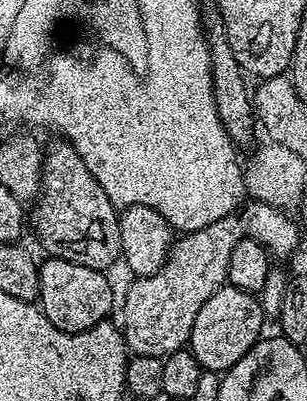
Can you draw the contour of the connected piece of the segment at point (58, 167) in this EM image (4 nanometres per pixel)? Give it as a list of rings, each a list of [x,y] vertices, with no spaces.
[[[58,141],[53,148],[46,150],[43,155],[41,168],[41,194],[36,200],[31,211],[31,231],[37,234],[41,247],[46,256],[55,259],[75,261],[75,265],[87,265],[87,269],[108,272],[113,262],[121,259],[121,234],[119,233],[118,208],[103,193],[103,185],[95,181],[83,158],[75,151],[72,145],[66,141]]]

